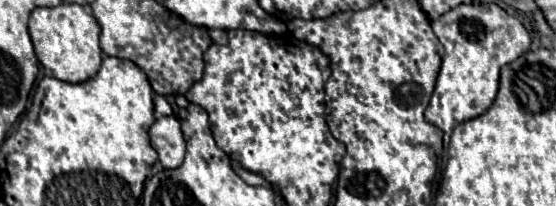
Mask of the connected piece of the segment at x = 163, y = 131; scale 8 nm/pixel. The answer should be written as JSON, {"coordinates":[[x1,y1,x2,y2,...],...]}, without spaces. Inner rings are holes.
{"coordinates":[[174,116,158,118,150,128,150,140,154,150,158,152,160,164,168,170,174,170,182,164,186,142,180,132,180,124]]}

